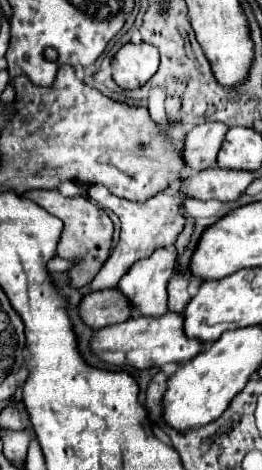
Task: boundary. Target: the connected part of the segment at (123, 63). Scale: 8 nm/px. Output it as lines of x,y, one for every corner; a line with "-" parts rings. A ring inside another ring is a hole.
125,44
111,60
113,80
121,88
143,86
159,68
159,52
151,44

